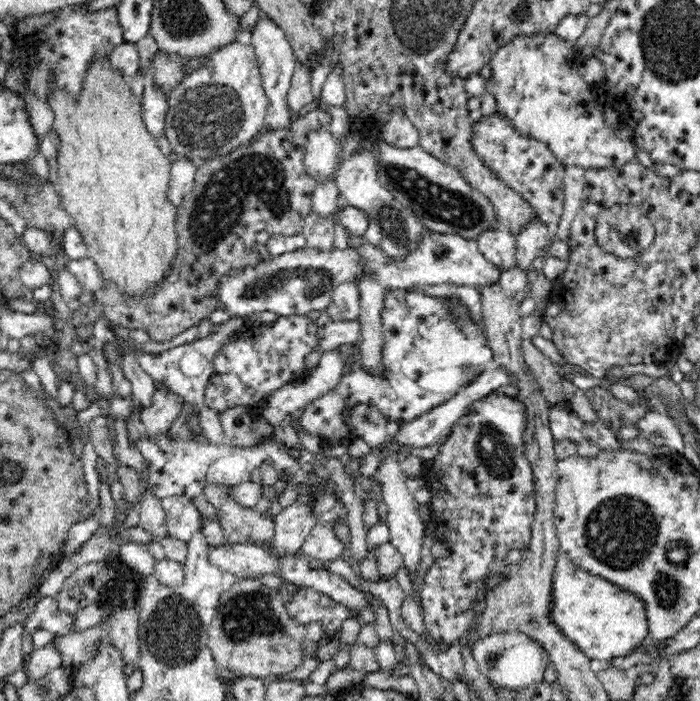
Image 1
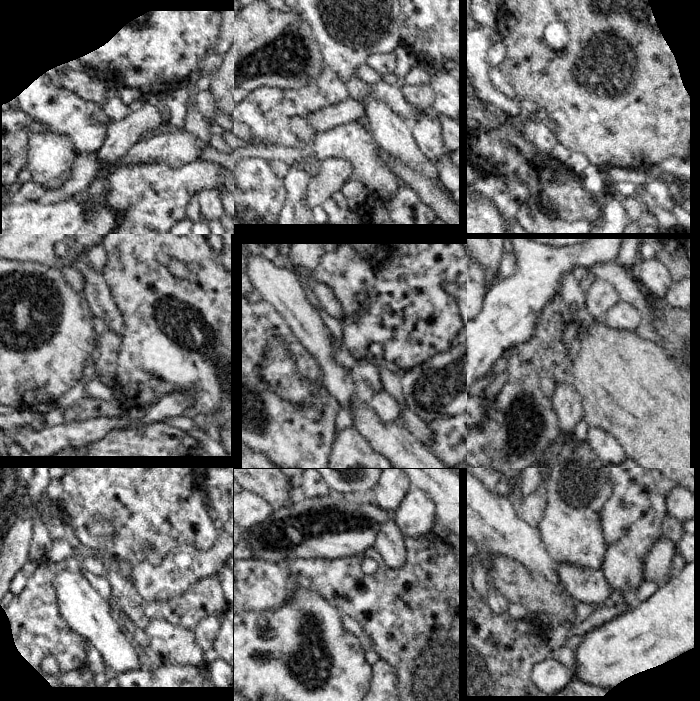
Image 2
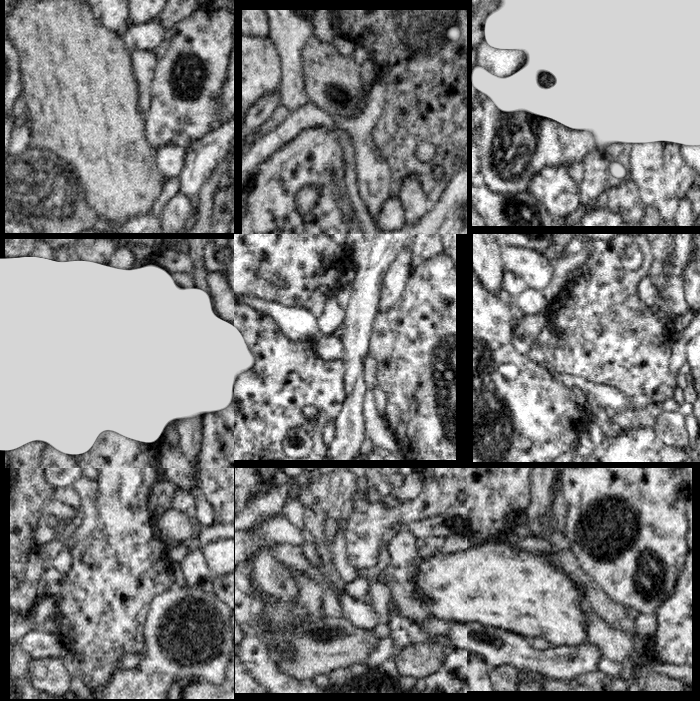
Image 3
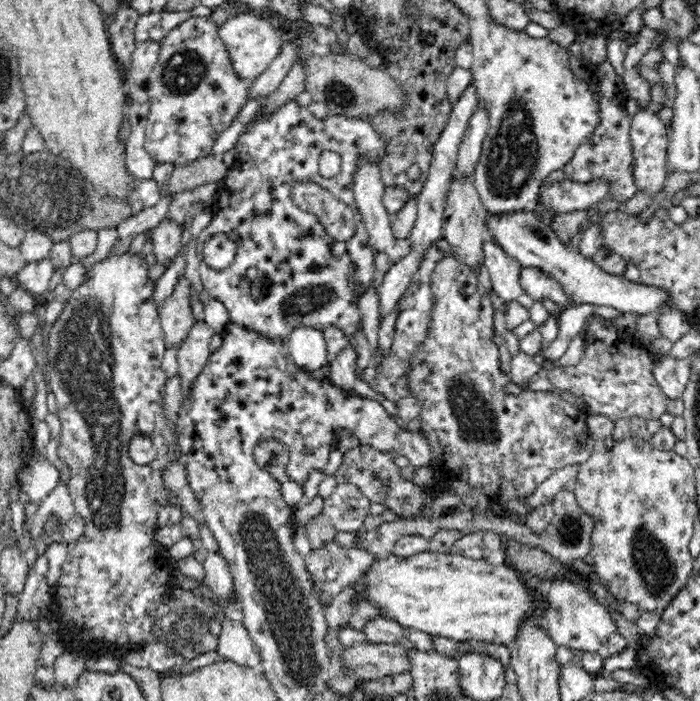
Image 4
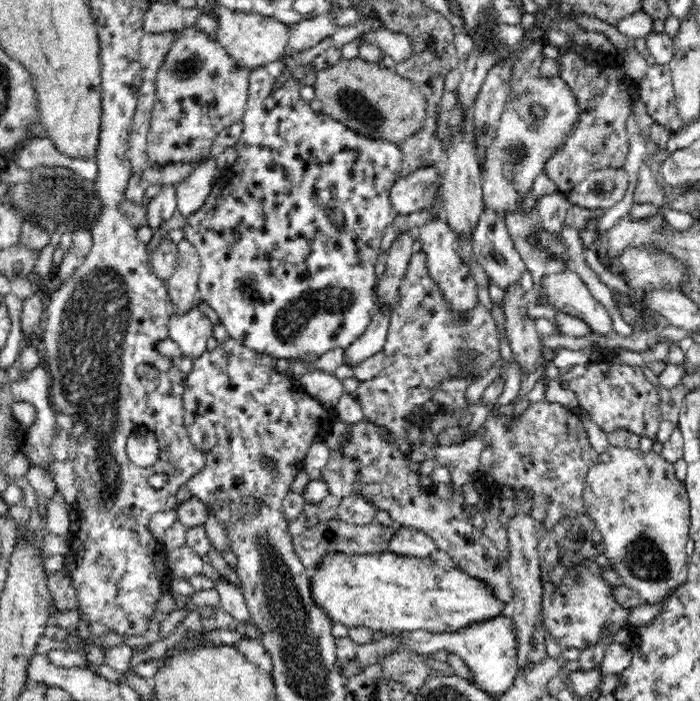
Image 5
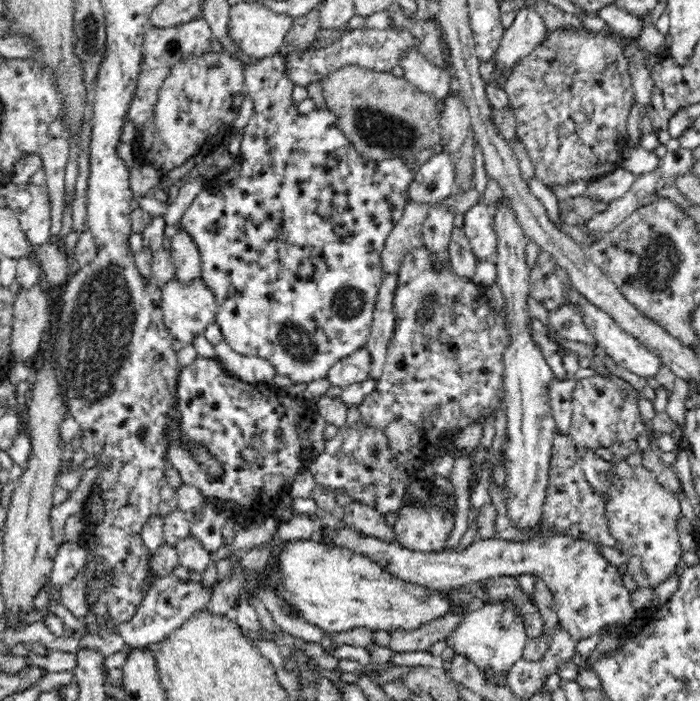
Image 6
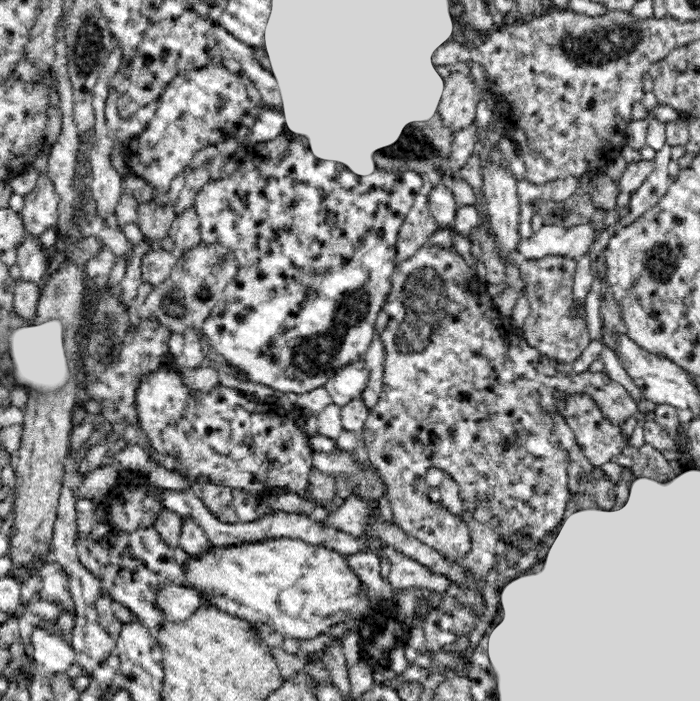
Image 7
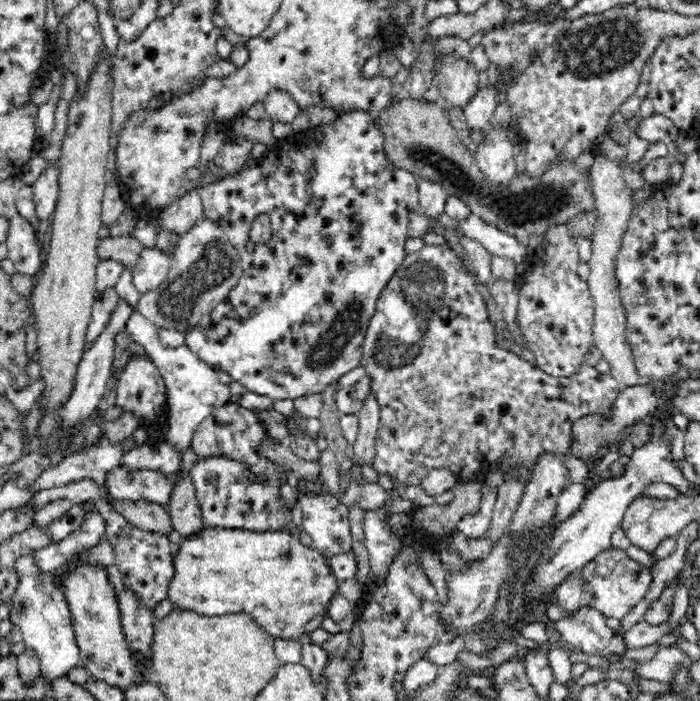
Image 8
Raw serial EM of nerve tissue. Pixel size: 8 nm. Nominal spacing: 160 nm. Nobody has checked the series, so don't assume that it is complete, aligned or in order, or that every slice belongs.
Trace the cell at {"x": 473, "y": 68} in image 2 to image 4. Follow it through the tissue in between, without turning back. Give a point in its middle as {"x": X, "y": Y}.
{"x": 39, "y": 480}

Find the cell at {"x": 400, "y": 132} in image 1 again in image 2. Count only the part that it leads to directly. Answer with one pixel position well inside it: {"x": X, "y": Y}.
{"x": 389, "y": 541}

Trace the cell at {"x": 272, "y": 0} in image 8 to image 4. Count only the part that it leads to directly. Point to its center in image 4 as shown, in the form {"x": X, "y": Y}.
{"x": 253, "y": 44}

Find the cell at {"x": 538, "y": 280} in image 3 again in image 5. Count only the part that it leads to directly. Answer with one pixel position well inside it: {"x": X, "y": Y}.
{"x": 566, "y": 292}

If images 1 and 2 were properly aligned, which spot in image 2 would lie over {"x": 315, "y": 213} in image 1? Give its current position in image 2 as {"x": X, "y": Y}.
{"x": 456, "y": 463}

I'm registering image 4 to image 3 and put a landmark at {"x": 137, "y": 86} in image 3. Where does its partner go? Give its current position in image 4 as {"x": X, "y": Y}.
{"x": 133, "y": 87}

